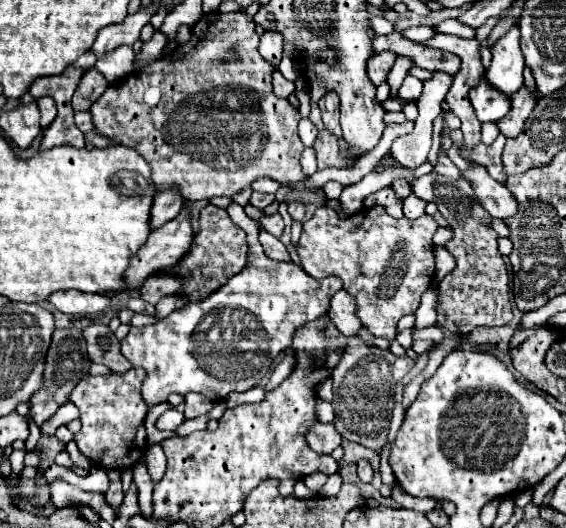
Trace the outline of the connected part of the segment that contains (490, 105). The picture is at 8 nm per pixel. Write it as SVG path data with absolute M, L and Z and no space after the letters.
M481 75L479 85L469 91L469 99L481 123L499 121L511 111L511 97L489 85L485 75Z

